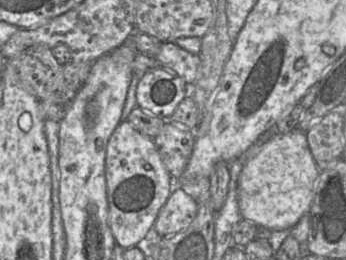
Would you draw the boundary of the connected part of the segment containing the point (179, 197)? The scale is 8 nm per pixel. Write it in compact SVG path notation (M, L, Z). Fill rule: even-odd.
M175 186L159 210L153 228L160 237L185 230L195 219L198 203L180 187Z

